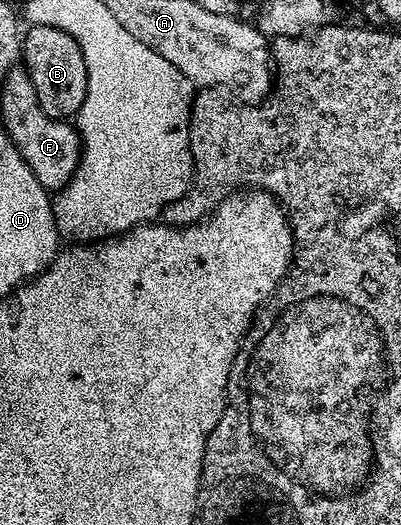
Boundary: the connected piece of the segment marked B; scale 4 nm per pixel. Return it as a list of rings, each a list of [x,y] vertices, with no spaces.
[[[33,24],[23,35],[20,56],[43,112],[52,119],[75,117],[84,101],[85,77],[84,55],[77,40],[57,27]]]

